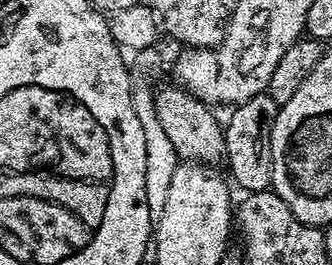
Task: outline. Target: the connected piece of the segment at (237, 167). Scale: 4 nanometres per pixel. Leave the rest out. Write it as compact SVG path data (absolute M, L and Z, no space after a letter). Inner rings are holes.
M268 92L247 99L236 106L224 122L225 158L229 165L228 176L232 184L245 189L246 194L264 193L273 184L273 156L271 155L271 131L275 127L278 105ZM237 184L237 185L236 185Z

